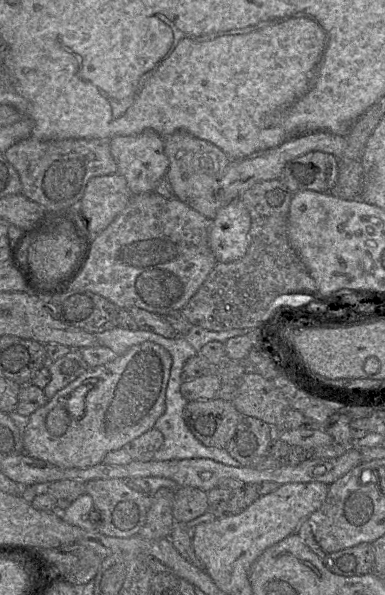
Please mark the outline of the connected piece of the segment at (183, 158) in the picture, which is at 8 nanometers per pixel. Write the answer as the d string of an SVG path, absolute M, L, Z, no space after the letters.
M182 130L163 137L163 141L164 153L169 160L165 177L176 198L212 221L218 210L228 204L219 200L217 193L221 179L231 165L230 158L214 144Z

